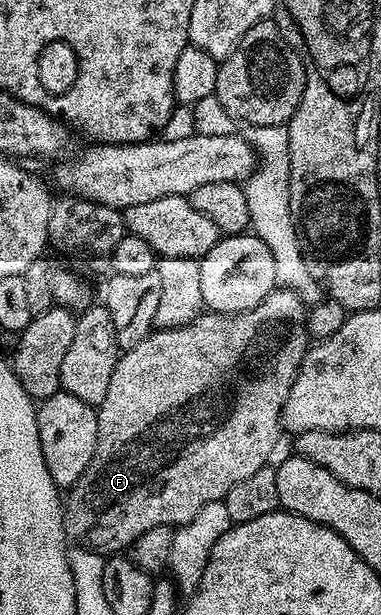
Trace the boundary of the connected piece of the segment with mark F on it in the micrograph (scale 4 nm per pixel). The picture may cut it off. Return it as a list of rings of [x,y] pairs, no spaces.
[[[276,288],[269,296],[265,296],[265,300],[261,300],[261,304],[245,312],[204,312],[184,326],[168,330],[155,328],[145,340],[141,340],[141,344],[120,353],[113,368],[113,376],[109,379],[109,392],[105,392],[105,400],[101,400],[97,408],[97,448],[93,452],[93,460],[89,460],[89,468],[85,468],[81,480],[77,480],[77,484],[70,487],[68,494],[71,495],[66,495],[65,498],[65,522],[73,531],[74,541],[76,538],[80,547],[95,550],[104,556],[115,556],[126,551],[131,543],[137,540],[137,536],[141,536],[141,532],[149,532],[149,528],[184,526],[186,522],[193,520],[193,516],[197,516],[197,512],[201,512],[201,508],[205,508],[205,504],[223,501],[233,484],[241,484],[241,480],[253,476],[253,472],[272,461],[271,453],[274,452],[275,445],[279,442],[279,434],[281,435],[283,430],[283,405],[289,400],[289,390],[293,388],[293,382],[299,375],[303,358],[309,349],[308,309],[307,303],[300,300],[297,292]]]

